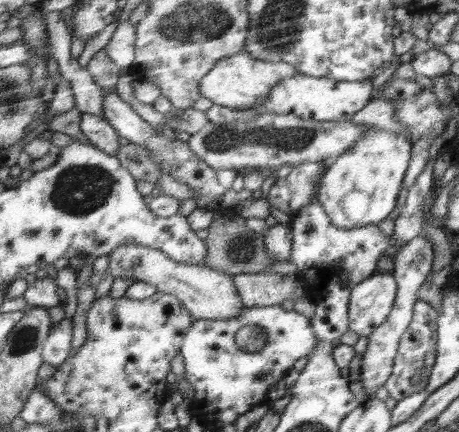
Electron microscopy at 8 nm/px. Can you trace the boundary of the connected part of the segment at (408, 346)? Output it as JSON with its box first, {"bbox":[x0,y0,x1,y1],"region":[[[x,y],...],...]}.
{"bbox":[383,299,438,401],"region":[[[418,299],[414,303],[412,320],[408,328],[406,328],[406,332],[403,332],[400,337],[391,375],[383,384],[389,392],[389,396],[397,401],[411,394],[420,393],[422,389],[425,389],[426,383],[429,381],[435,363],[438,315],[437,310],[427,302]]]}

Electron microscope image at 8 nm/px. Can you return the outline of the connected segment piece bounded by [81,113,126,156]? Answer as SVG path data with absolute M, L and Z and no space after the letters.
M83 113L81 130L94 145L113 156L116 156L120 146L126 142L120 132L108 120L94 116L94 114Z

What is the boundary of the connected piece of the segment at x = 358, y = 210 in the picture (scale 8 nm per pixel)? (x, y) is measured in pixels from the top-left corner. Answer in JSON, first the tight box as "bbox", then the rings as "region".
{"bbox":[317,130,410,230],"region":[[[368,130],[344,154],[334,158],[334,162],[325,170],[317,199],[323,206],[325,213],[331,218],[334,226],[345,230],[353,230],[366,224],[378,224],[396,206],[396,198],[402,188],[403,176],[406,174],[410,162],[410,141],[402,134],[394,134],[388,130]]]}

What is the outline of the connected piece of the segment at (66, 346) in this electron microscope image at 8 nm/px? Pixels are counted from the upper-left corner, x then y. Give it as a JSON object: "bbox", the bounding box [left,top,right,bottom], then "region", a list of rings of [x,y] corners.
{"bbox":[45,319,75,367],"region":[[[64,319],[53,328],[45,346],[45,362],[59,367],[73,355],[75,337],[74,319]]]}

